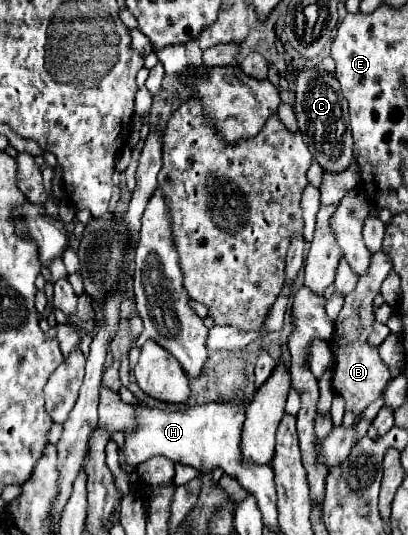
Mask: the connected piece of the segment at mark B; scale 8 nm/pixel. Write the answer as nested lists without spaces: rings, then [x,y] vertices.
[[[379,251],[379,255],[371,257],[371,267],[359,277],[355,289],[345,297],[345,303],[341,307],[341,313],[335,321],[335,337],[331,339],[331,353],[335,357],[333,365],[333,391],[339,393],[345,399],[345,411],[351,411],[359,415],[367,405],[377,401],[391,381],[391,373],[387,371],[387,365],[379,357],[379,351],[367,341],[369,333],[375,323],[373,313],[373,299],[379,293],[381,283],[391,271],[391,261],[387,261],[387,255]]]

